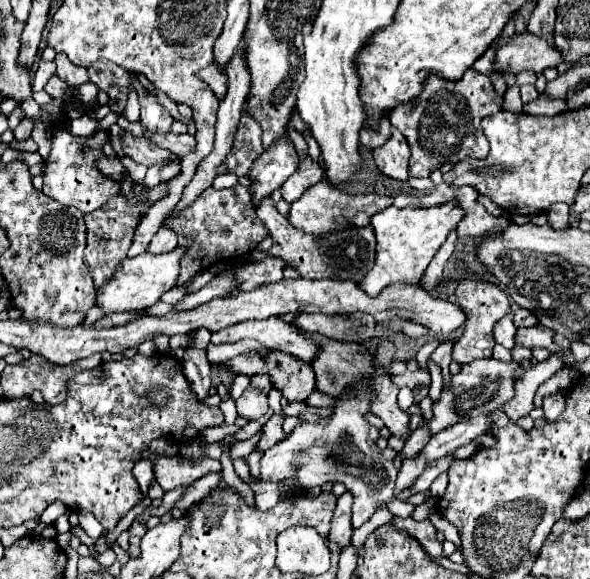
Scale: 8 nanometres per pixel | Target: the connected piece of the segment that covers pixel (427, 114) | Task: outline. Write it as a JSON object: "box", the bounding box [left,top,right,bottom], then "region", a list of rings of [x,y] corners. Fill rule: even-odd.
{"box":[390,68,504,176],"region":[[[468,68],[464,72],[464,76],[460,80],[456,80],[456,82],[444,80],[444,78],[436,76],[436,74],[428,76],[424,80],[424,84],[422,84],[420,96],[416,96],[410,102],[402,102],[400,106],[396,106],[390,112],[392,126],[396,126],[406,136],[406,140],[410,144],[410,150],[412,150],[410,176],[430,176],[430,172],[434,172],[436,168],[440,168],[446,162],[456,164],[456,162],[462,162],[464,158],[486,158],[488,150],[490,150],[490,144],[488,144],[488,140],[486,140],[486,136],[484,136],[484,132],[480,128],[480,120],[484,116],[502,112],[504,110],[502,104],[504,104],[504,98],[494,90],[490,78],[476,72],[474,68]]]}

